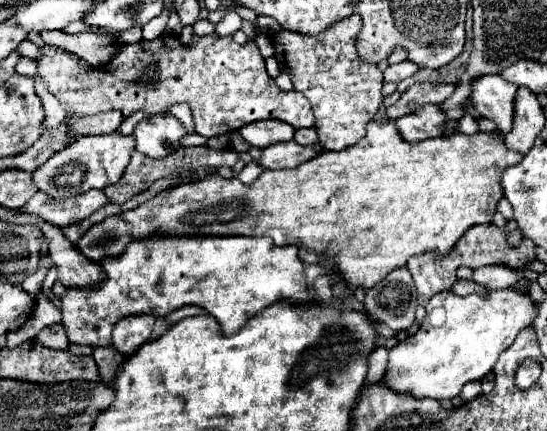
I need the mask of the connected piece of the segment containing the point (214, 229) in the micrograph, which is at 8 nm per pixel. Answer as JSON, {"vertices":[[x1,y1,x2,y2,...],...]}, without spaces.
{"vertices":[[416,83,401,95,395,105,385,107,383,123,377,119,367,123,365,137,355,145,341,151,321,151,315,159,309,159,293,169,263,171,251,185,243,185,237,177,223,179,221,175,209,175,203,181,185,183,169,193,155,195,135,209,103,219,77,241,77,247,87,259,101,261,103,257,119,255,129,239,143,235,261,235,271,237,277,245,297,245,299,259,303,263,319,263,331,257,335,261,335,271,347,283,349,291,359,285,363,289,371,289,395,267,403,267,409,257,421,255,421,251,447,253,453,241,457,241,469,225,489,223,497,211,499,199,503,197,501,171,523,159,523,153,505,145,501,131,479,131,475,135,453,133,417,143,409,143,401,137,397,119,427,103,443,103,449,95,453,95,453,91,453,83]]}

